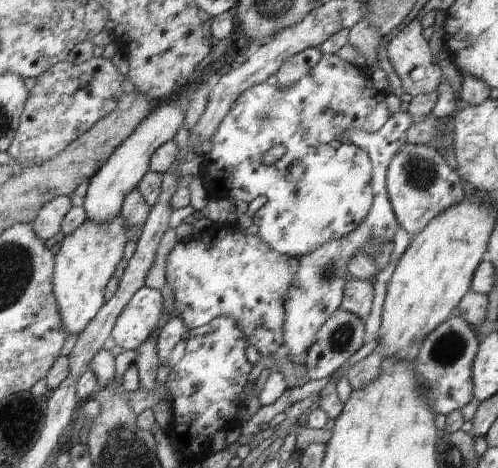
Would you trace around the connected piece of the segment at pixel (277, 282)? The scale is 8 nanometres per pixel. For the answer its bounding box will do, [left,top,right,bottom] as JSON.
[167,223,299,359]

